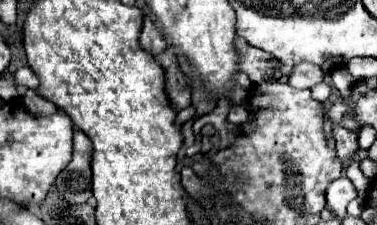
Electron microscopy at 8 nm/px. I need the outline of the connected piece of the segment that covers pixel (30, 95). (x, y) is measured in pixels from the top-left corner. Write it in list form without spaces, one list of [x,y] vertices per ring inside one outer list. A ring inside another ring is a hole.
[[[27,89],[27,93],[21,97],[21,103],[23,103],[33,115],[43,115],[43,111],[57,111],[57,107],[55,107],[51,101],[39,97],[33,89]]]

